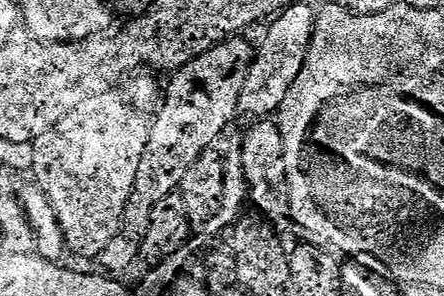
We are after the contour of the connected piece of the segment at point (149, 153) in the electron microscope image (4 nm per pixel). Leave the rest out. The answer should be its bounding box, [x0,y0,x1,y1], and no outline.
[96,35,255,275]

